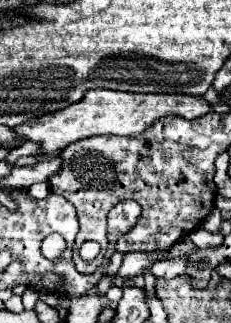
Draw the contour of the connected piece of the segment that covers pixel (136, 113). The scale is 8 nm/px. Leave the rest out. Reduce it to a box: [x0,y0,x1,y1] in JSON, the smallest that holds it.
[16,88,210,154]

